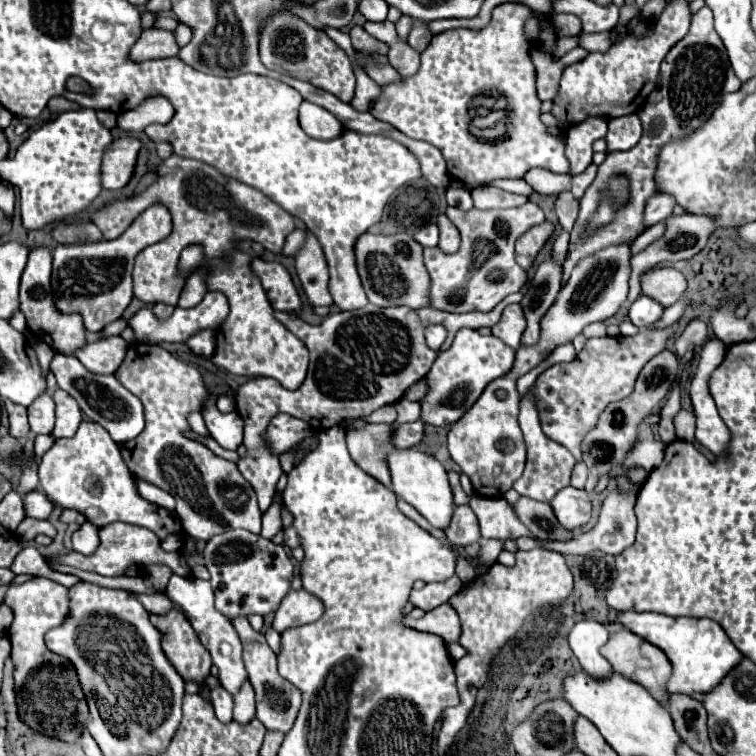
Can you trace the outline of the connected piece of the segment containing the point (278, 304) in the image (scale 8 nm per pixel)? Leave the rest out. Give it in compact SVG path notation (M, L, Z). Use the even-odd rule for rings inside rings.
M254 257L250 267L252 267L252 273L260 277L260 283L268 295L268 301L276 311L298 311L302 307L302 301L292 283L292 277L280 263Z

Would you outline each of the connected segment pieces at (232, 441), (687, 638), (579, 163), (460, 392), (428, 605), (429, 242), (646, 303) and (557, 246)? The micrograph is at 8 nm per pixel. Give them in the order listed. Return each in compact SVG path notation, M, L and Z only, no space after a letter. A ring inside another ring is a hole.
M212 391L210 399L206 401L202 415L206 421L206 427L210 431L210 435L224 447L224 449L232 449L236 451L242 445L242 419L238 417L238 413L220 413L216 409L216 397L222 391Z
M626 611L618 615L620 623L624 623L630 631L638 633L646 641L658 645L670 659L674 671L668 681L670 693L708 693L708 689L714 689L714 685L722 683L722 677L738 665L738 661L744 657L738 653L736 645L726 637L726 631L712 619L692 619L692 617L668 617L660 613L636 613Z
M588 117L574 123L566 131L566 157L572 165L572 175L582 173L592 163L592 143L604 137L608 121L604 117Z
M460 329L450 349L438 351L434 365L426 375L430 391L422 399L422 421L436 427L456 423L476 403L488 381L510 371L512 363L514 363L514 351L494 335L482 337L474 329Z
M452 575L450 579L442 581L442 583L428 583L424 589L420 591L412 591L410 595L410 601L424 609L424 611L430 611L442 603L446 603L452 595L456 595L458 591L462 589L462 581L458 579L458 575Z
M428 223L424 225L416 235L414 239L422 245L422 247L436 247L438 245L438 225L436 223Z
M640 295L632 305L630 305L630 311L628 311L628 319L636 325L636 327L650 327L654 325L656 321L662 319L662 313L664 313L664 307L658 305L658 301L646 297L646 295Z
M562 229L556 243L554 243L554 259L556 261L564 261L564 255L568 251L568 241L570 241L570 233Z

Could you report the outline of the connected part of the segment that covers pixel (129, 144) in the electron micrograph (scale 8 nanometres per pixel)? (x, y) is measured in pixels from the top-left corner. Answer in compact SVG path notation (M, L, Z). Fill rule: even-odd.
M114 139L114 143L106 149L102 159L102 185L106 189L122 189L130 181L138 149L138 139Z

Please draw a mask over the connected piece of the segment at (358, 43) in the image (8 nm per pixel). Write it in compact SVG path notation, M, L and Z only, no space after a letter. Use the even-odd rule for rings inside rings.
M352 27L350 37L356 51L376 51L376 53L386 55L386 43L378 41L376 37L370 37L362 27Z

